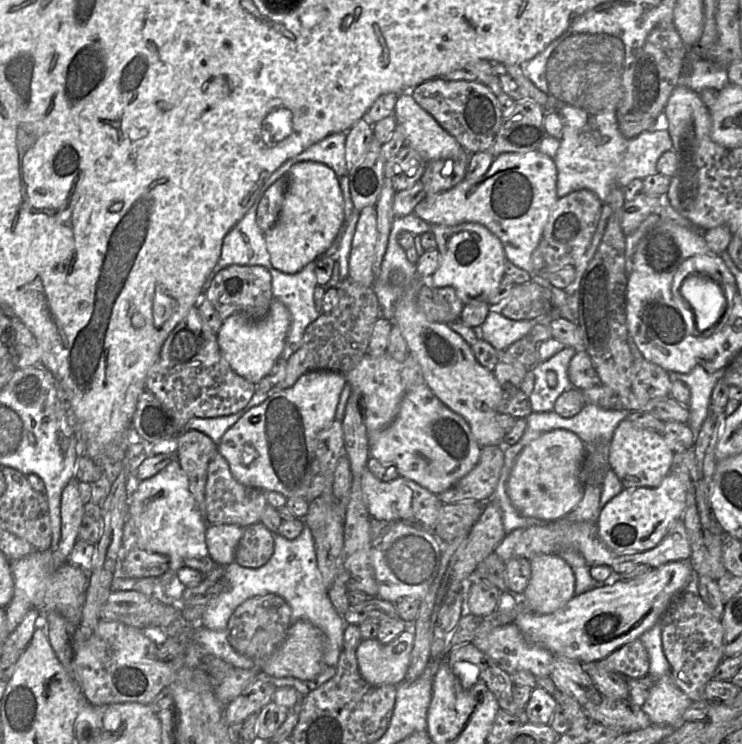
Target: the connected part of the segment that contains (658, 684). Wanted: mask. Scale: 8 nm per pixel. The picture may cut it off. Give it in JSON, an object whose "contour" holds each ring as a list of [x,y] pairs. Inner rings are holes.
{"contour":[[[655,624],[643,633],[640,639],[649,655],[649,674],[655,679],[655,683],[649,689],[648,697],[641,710],[649,717],[651,723],[656,725],[670,725],[676,728],[680,727],[684,723],[683,714],[692,703],[692,700],[673,681],[671,666],[663,650],[660,624]]]}

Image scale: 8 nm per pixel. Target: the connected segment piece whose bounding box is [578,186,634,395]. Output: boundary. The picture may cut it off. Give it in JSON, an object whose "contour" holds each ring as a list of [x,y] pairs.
{"contour":[[[615,186],[607,199],[612,213],[592,260],[582,277],[579,288],[579,328],[584,351],[590,356],[600,383],[627,395],[632,390],[634,357],[628,345],[626,320],[627,274],[625,270],[625,235],[620,218],[625,203],[624,188]]]}

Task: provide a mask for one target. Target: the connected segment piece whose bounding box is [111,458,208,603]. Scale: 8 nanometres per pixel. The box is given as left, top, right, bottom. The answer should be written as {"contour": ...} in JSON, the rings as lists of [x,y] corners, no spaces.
{"contour":[[[175,458],[154,476],[137,482],[136,488],[128,496],[122,546],[165,555],[169,559],[169,566],[157,577],[114,577],[111,591],[133,590],[151,595],[163,603],[173,603],[173,599],[166,596],[166,589],[175,580],[184,562],[189,558],[208,556],[207,525],[191,493],[188,477]]]}

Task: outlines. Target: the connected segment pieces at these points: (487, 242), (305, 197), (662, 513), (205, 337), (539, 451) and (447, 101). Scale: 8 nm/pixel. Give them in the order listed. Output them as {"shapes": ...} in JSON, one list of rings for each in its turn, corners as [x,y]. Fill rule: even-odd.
{"shapes":[[[[479,223],[431,225],[440,253],[440,264],[431,276],[422,277],[424,285],[434,288],[450,286],[465,305],[474,301],[488,301],[505,275],[507,258],[500,239]]],[[[297,163],[285,176],[287,188],[279,218],[264,235],[272,266],[285,274],[296,274],[333,243],[343,222],[344,200],[339,177],[323,163]]],[[[669,473],[656,487],[624,488],[601,509],[596,523],[603,543],[614,552],[639,552],[653,549],[673,523],[682,518],[689,490],[685,474]]],[[[197,305],[172,330],[161,348],[159,360],[146,378],[146,390],[155,395],[182,428],[194,417],[235,414],[251,400],[256,392],[255,387],[256,384],[234,372],[224,359],[217,334],[204,325]]],[[[555,429],[527,444],[517,456],[507,481],[509,499],[519,514],[541,521],[567,516],[584,495],[585,443],[572,431]]],[[[444,77],[426,80],[410,91],[411,96],[438,124],[452,135],[470,154],[490,151],[502,121],[498,98],[481,82],[446,80]]]]}

